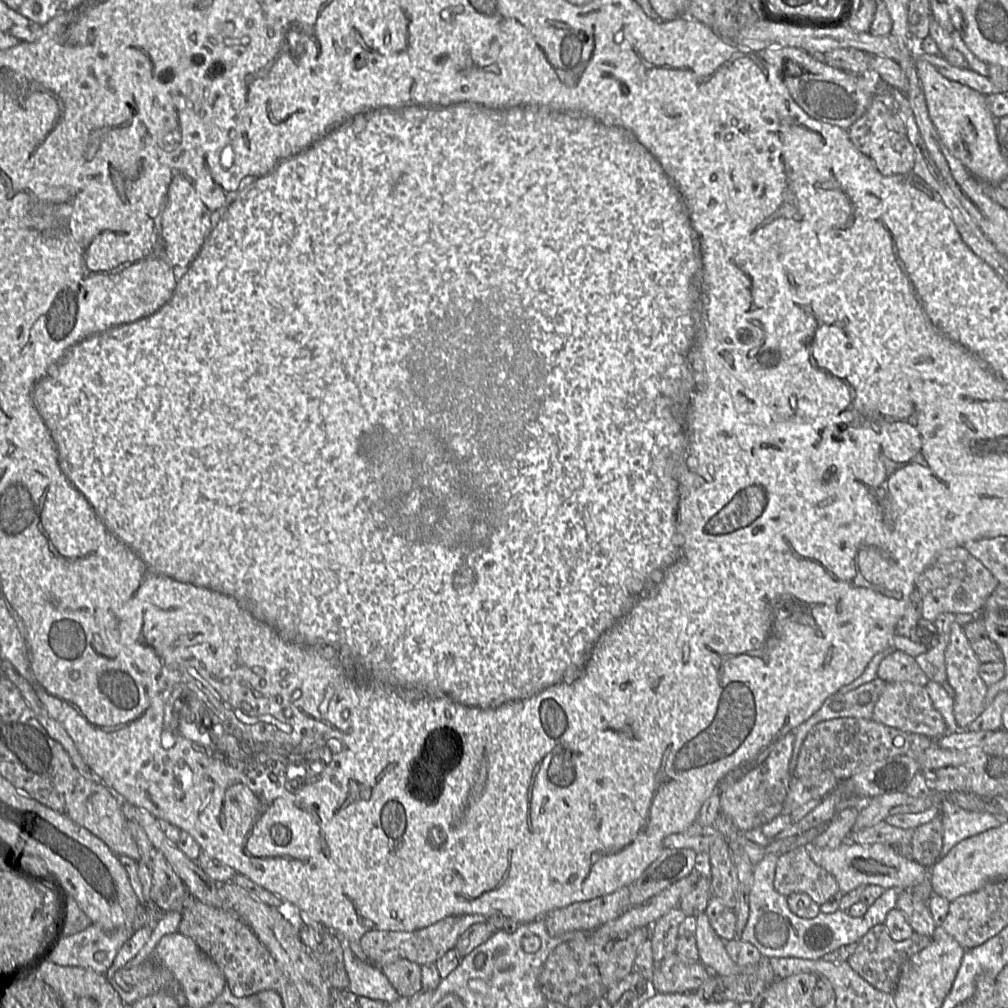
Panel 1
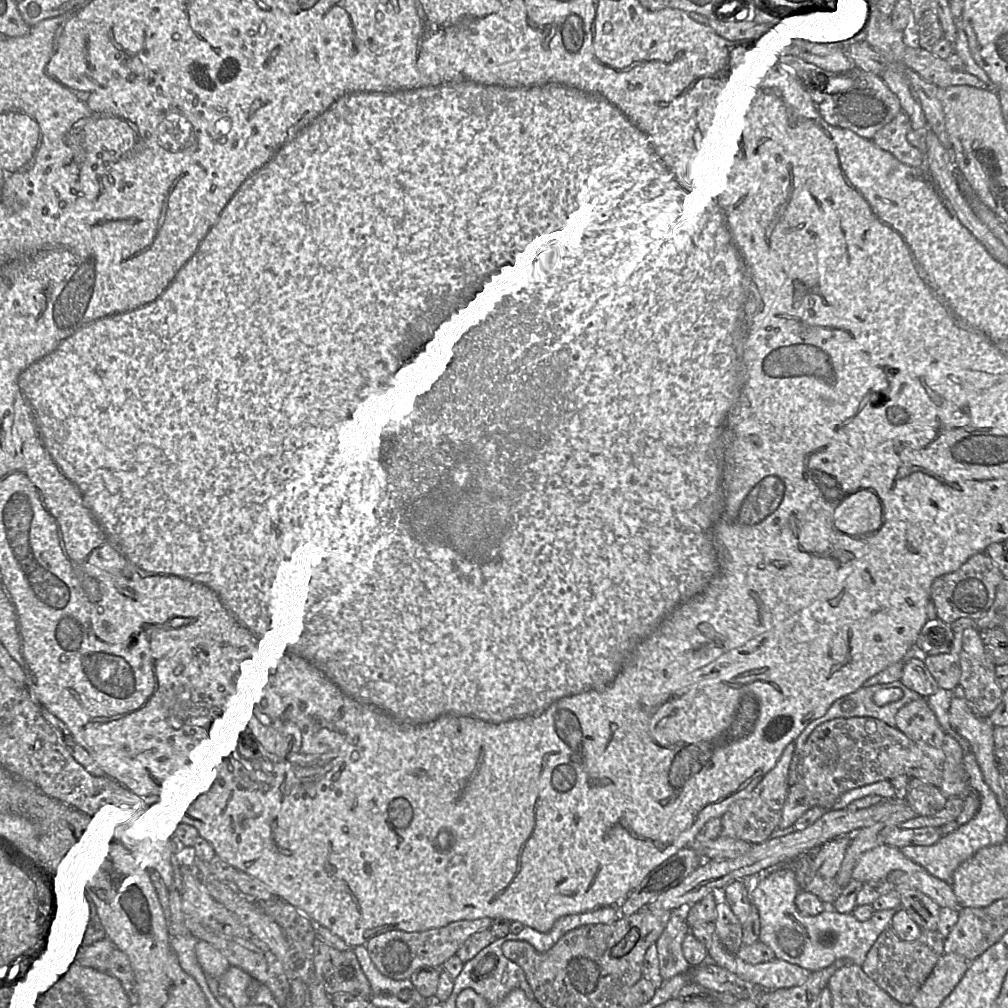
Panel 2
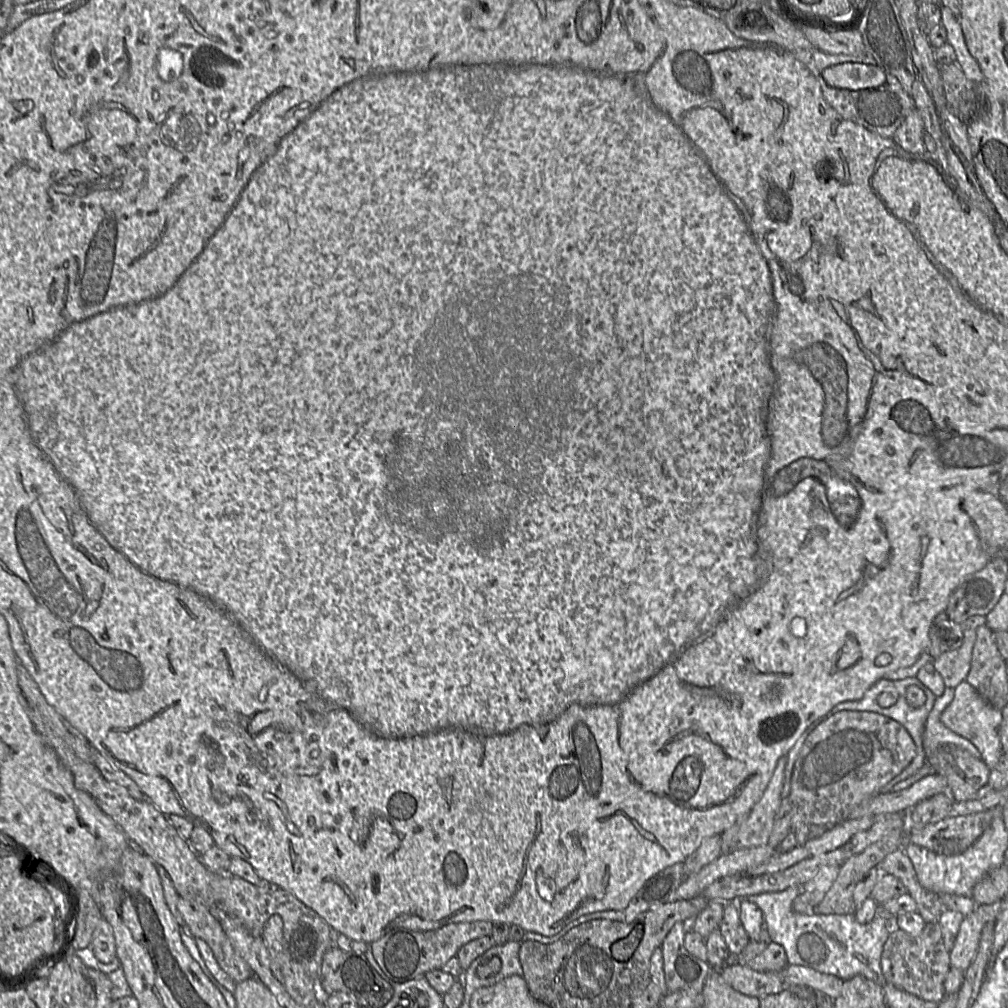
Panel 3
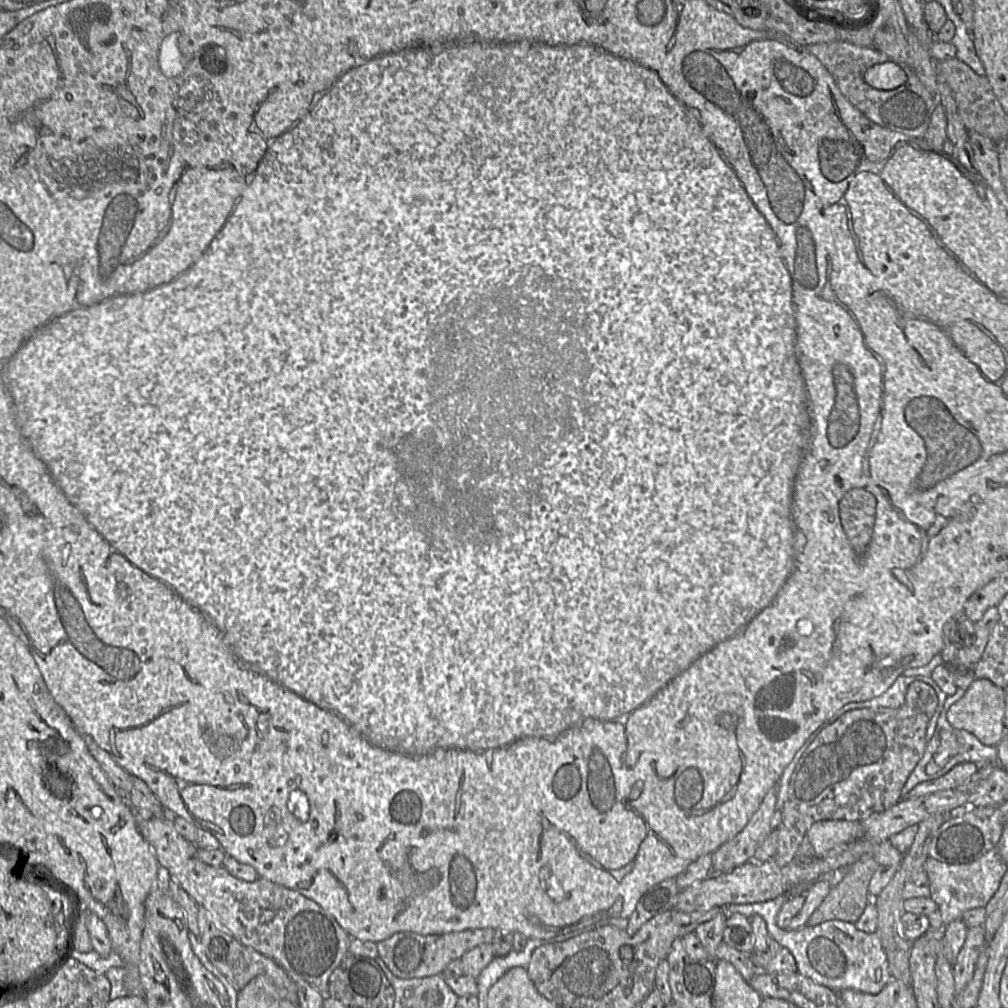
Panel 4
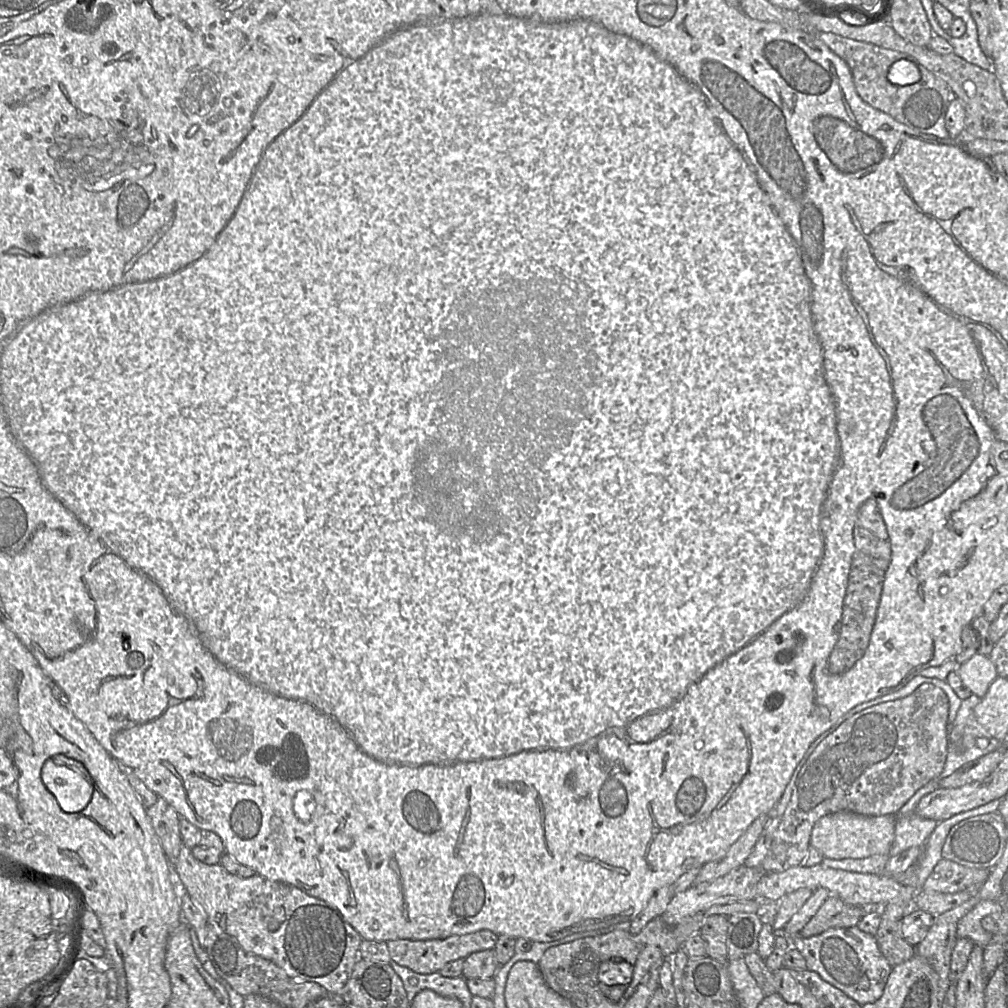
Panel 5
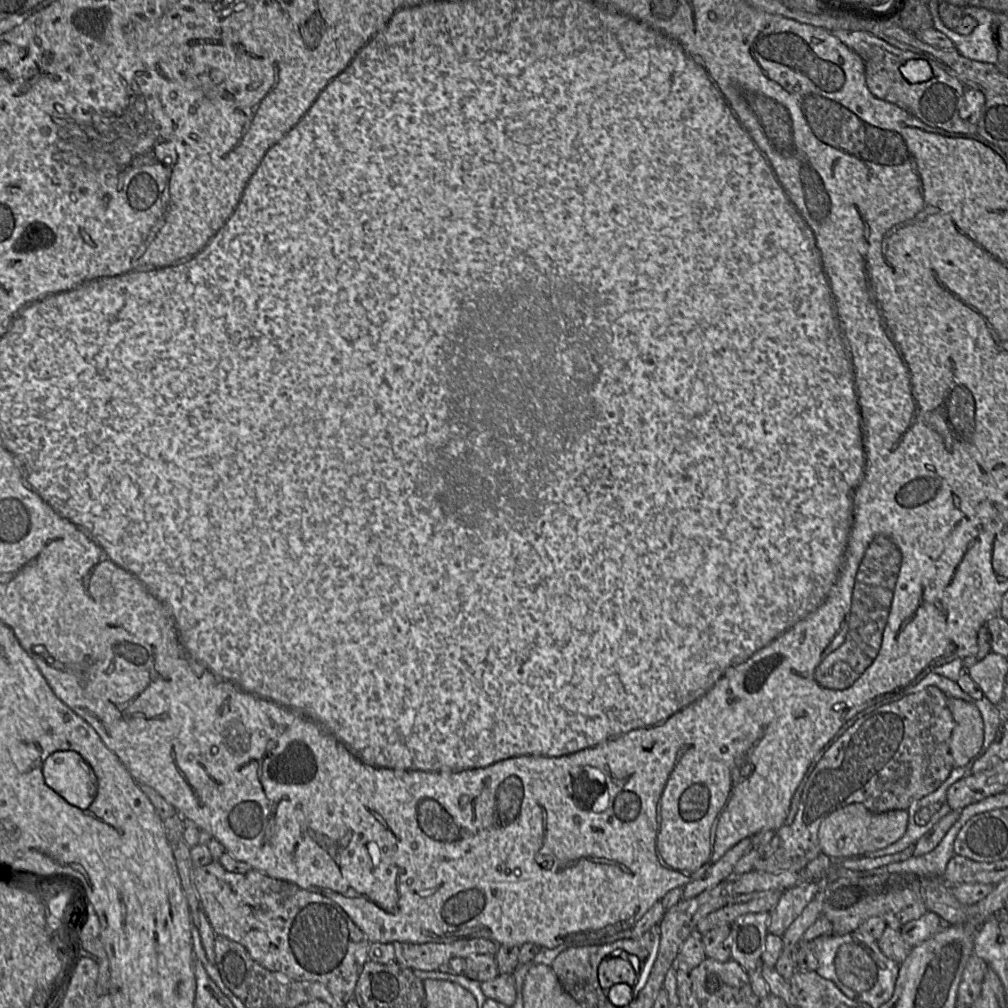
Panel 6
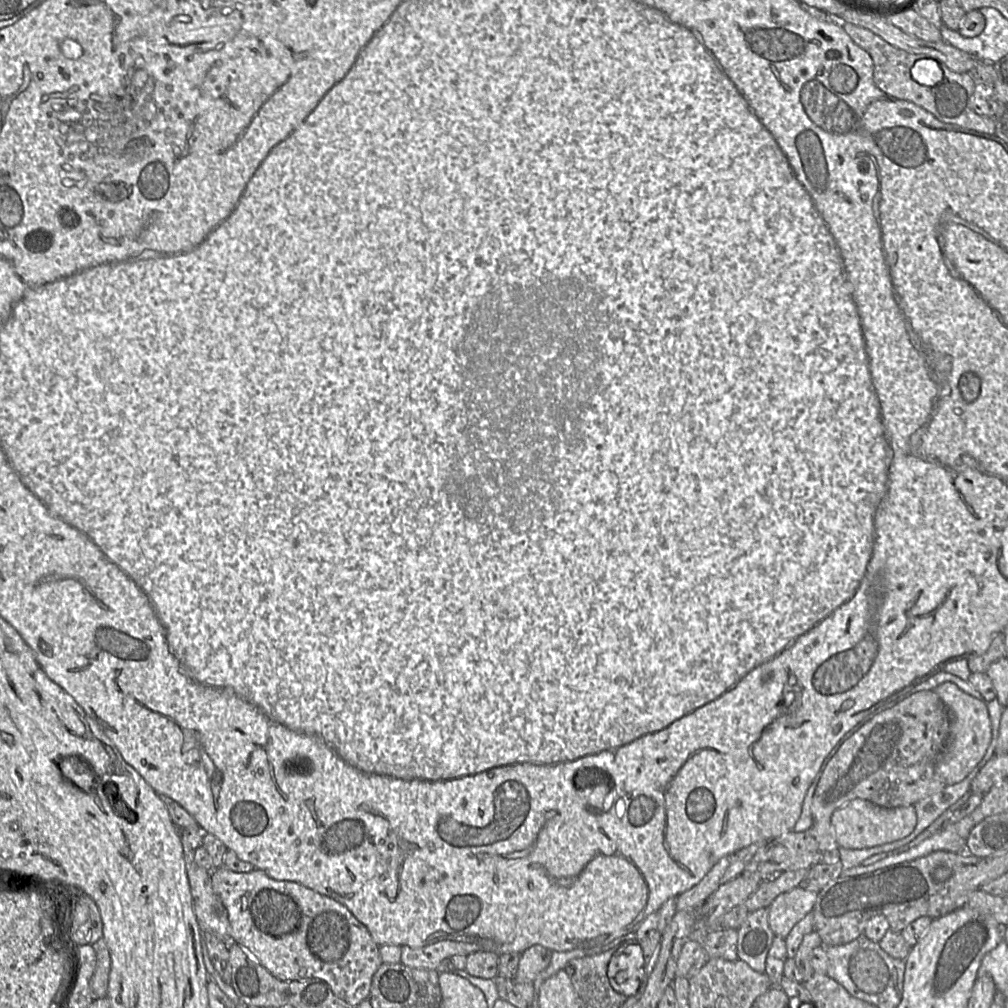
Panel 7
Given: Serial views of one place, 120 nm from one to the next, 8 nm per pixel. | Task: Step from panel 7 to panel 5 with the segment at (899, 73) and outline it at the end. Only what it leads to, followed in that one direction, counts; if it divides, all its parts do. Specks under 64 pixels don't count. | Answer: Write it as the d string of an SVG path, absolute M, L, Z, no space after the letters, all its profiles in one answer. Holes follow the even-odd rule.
M831 32L819 33L818 38L847 63L851 70L856 92L863 101L890 115L896 121L918 129L922 133L939 138L949 137L945 126L945 114L949 103L955 97L943 80L921 65L918 65L921 78L914 84L897 85L887 79L888 70L894 62L905 59L916 63L913 56Z

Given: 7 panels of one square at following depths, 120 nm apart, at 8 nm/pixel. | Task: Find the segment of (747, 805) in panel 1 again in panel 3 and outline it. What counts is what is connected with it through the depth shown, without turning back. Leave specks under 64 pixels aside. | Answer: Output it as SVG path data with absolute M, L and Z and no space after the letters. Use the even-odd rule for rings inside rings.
M787 755L779 758L761 799L746 816L721 834L721 853L768 844L781 805L787 760Z

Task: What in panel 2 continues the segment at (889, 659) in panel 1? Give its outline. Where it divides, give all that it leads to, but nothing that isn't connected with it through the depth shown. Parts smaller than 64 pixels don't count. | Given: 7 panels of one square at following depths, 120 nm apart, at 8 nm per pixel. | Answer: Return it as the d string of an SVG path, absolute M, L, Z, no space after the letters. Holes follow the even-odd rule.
M927 655L915 656L904 663L900 681L909 688L927 698L938 689L938 684L924 663Z

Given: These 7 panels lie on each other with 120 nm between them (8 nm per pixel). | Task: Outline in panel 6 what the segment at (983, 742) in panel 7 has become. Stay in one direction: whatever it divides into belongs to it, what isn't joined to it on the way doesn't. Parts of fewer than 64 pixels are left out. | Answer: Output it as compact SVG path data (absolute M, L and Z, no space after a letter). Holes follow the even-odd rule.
M947 696L954 728L950 740L953 768L963 767L981 750L984 724L979 709L972 703Z

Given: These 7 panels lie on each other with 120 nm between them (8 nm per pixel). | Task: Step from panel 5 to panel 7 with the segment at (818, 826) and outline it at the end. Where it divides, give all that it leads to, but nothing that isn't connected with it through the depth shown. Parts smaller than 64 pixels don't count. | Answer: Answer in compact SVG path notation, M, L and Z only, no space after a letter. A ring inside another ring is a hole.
M855 799L832 814L831 824L840 848L863 849L888 844L907 837L917 824L917 816L914 805L882 807L868 800Z

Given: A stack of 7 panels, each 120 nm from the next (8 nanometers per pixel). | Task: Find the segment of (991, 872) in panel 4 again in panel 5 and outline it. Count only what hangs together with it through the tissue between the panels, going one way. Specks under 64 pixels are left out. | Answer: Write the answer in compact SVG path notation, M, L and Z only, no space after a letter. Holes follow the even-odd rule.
M981 900L963 916L957 924L958 937L970 939L974 944L985 947L993 939L994 934L986 931L981 920L987 915L1000 913L1002 906L991 900Z

